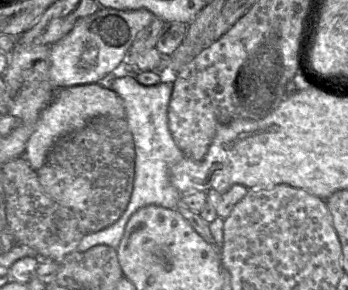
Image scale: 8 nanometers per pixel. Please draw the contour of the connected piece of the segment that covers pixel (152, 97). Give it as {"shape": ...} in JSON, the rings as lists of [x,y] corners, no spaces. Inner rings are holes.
{"shape":[[[136,75],[117,77],[110,82],[112,90],[124,101],[126,120],[135,144],[134,186],[130,202],[119,220],[105,229],[85,235],[77,247],[78,252],[85,253],[98,245],[109,246],[117,250],[128,221],[142,207],[156,205],[174,209],[180,206],[182,194],[169,179],[171,168],[184,158],[184,154],[176,145],[168,126],[168,108],[173,82],[174,78],[165,78],[156,86],[146,87],[137,82]]]}

